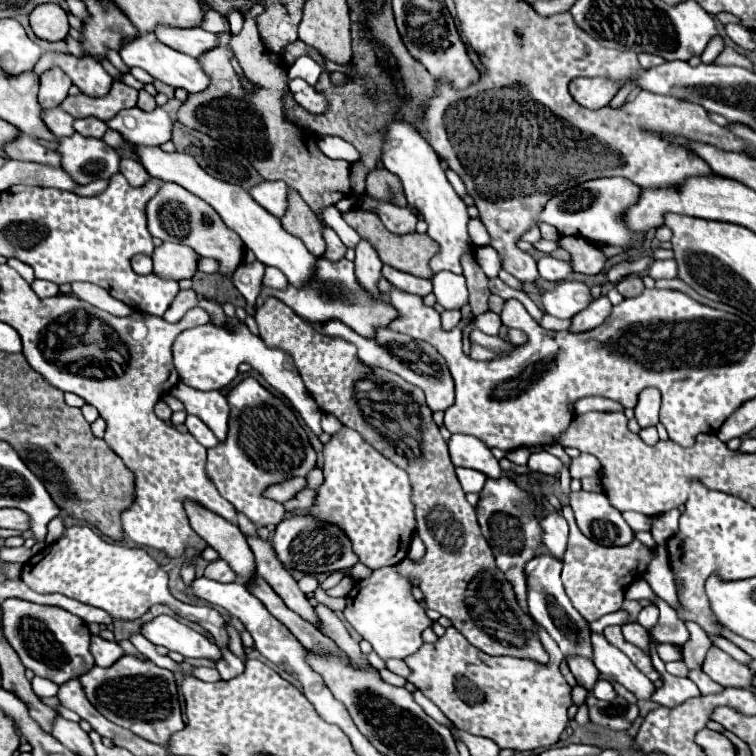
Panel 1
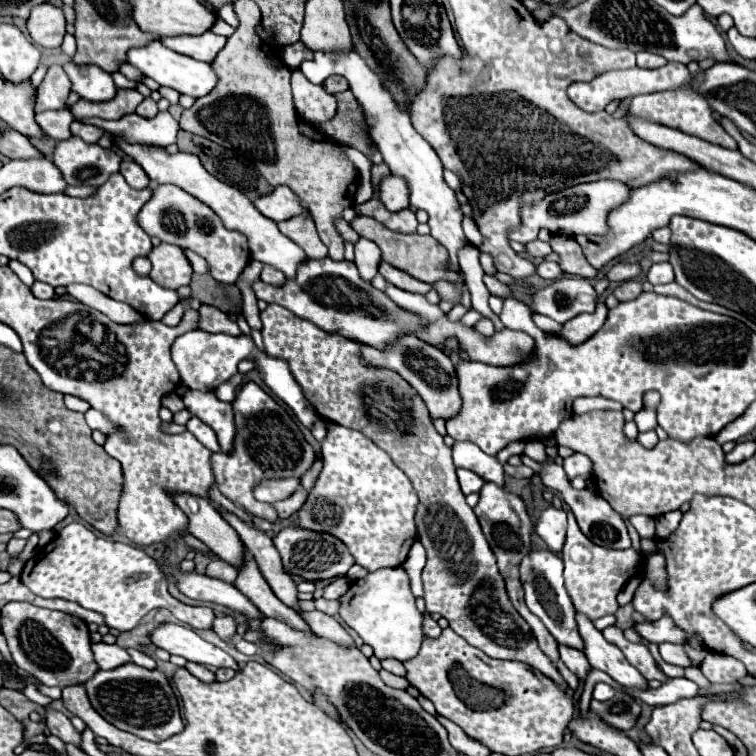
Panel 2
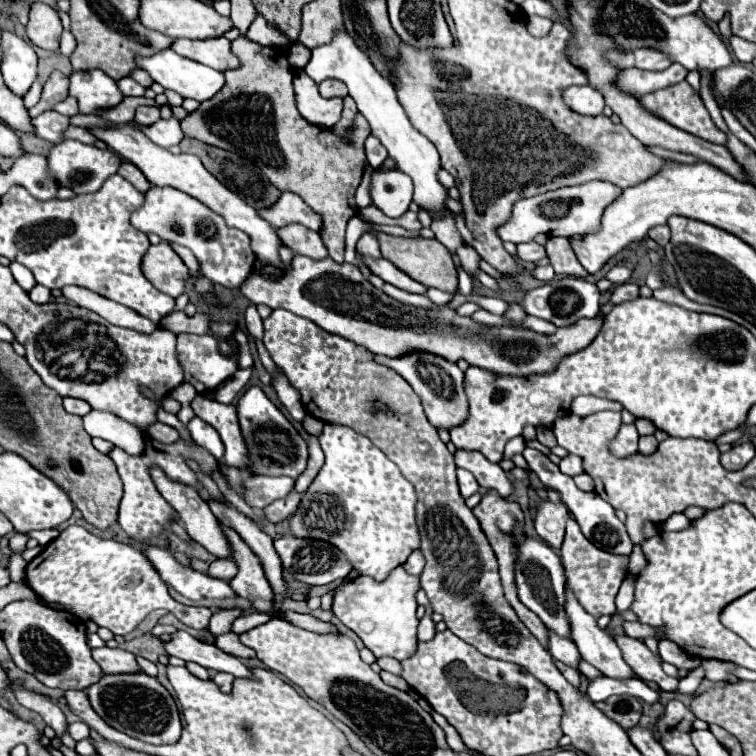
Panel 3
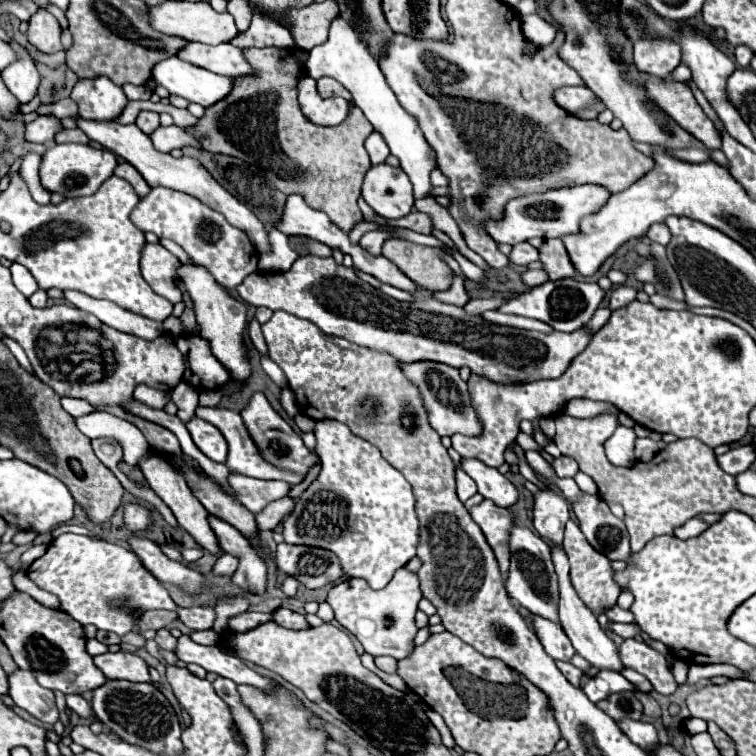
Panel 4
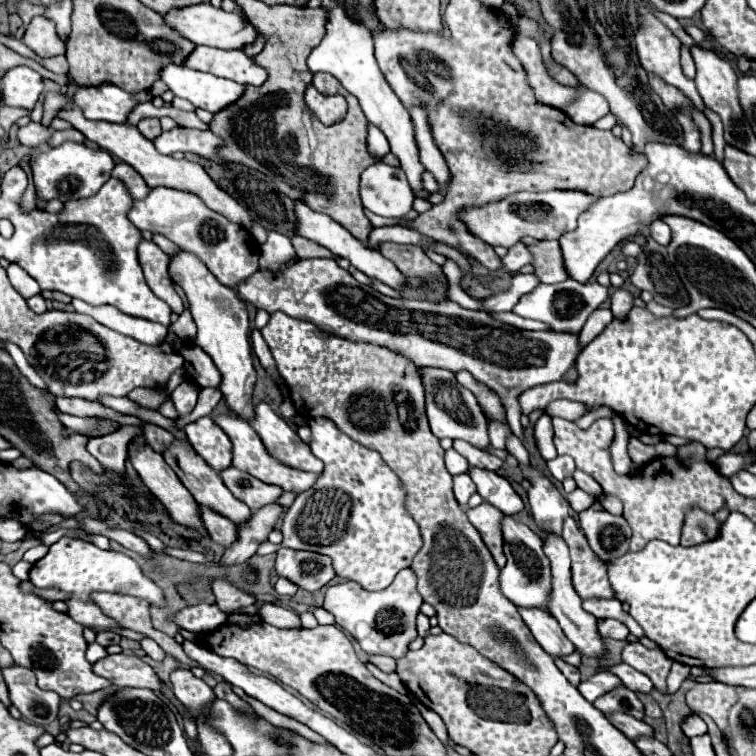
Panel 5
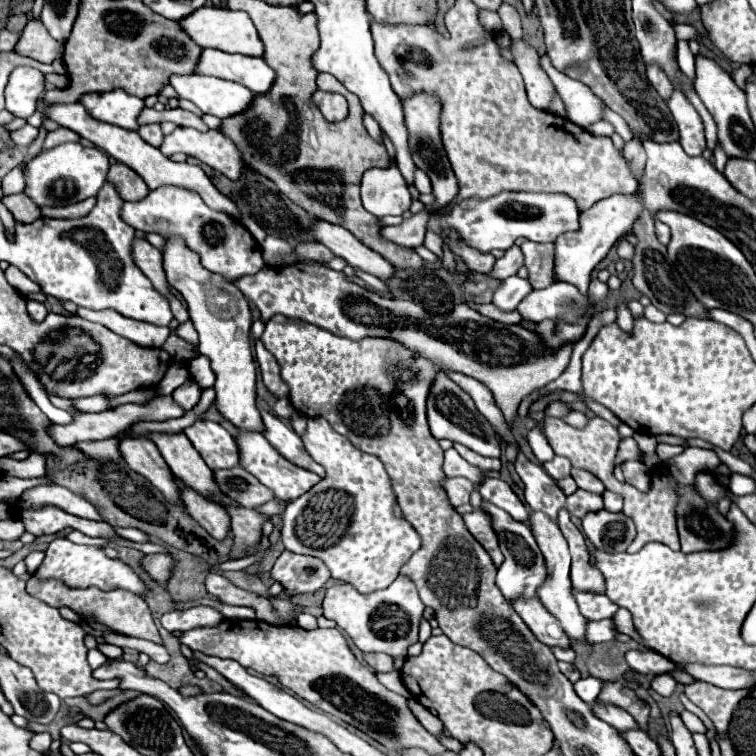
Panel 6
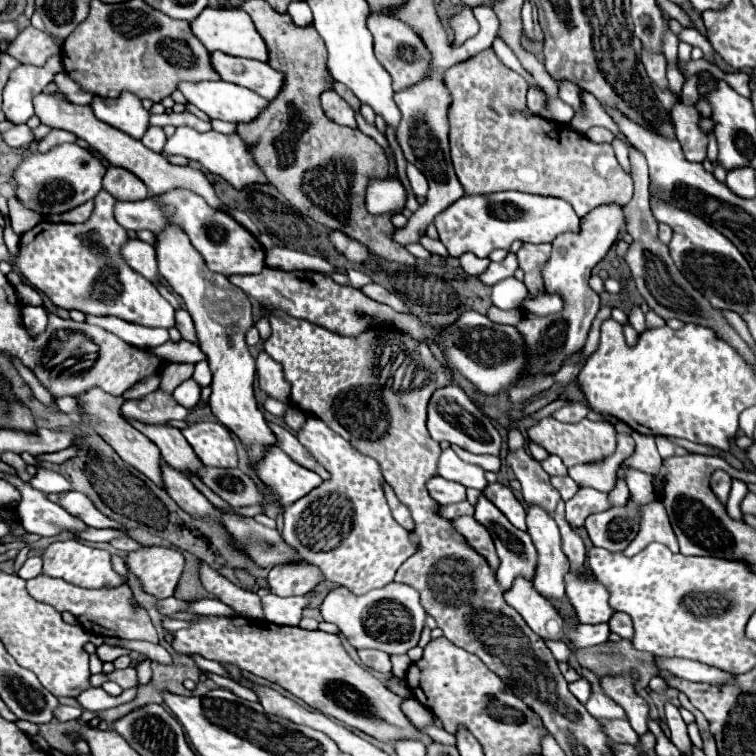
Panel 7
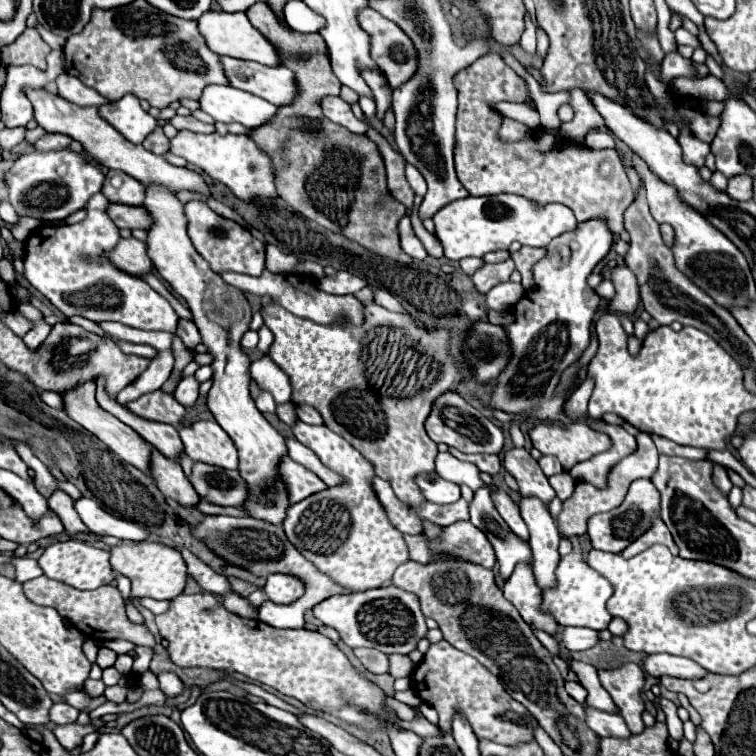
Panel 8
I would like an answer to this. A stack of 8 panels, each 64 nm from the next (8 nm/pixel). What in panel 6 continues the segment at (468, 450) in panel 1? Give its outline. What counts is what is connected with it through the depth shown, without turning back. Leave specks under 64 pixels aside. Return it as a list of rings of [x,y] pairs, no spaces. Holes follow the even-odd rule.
[[[484,476],[482,482],[478,484],[478,492],[480,492],[482,500],[492,502],[494,506],[506,510],[514,520],[524,522],[528,518],[528,510],[524,508],[520,498],[512,492],[512,488],[504,480]]]

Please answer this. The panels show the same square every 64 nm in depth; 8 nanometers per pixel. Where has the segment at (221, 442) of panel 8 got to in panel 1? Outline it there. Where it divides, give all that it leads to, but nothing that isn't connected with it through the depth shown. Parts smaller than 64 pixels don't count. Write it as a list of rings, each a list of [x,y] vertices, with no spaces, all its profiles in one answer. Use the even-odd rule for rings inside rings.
[[[192,414],[186,416],[186,428],[188,428],[188,432],[190,432],[202,446],[212,448],[212,446],[218,444],[214,432],[212,432],[200,418],[196,418],[196,416],[192,416]]]

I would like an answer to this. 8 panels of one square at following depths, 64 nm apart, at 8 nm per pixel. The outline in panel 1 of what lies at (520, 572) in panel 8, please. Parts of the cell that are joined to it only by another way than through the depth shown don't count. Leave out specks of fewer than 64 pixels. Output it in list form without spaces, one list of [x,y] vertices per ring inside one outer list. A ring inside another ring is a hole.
[[[572,656],[568,658],[568,666],[570,666],[570,672],[574,674],[576,682],[580,686],[584,686],[588,692],[596,686],[596,682],[600,680],[600,672],[596,670],[596,666],[586,660],[586,658],[580,658],[580,656]]]

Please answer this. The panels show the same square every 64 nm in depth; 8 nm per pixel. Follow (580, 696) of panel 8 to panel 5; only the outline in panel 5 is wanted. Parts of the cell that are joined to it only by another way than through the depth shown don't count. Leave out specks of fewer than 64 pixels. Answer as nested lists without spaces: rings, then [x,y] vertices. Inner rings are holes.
[[[608,670],[596,672],[592,678],[588,678],[588,680],[584,680],[584,682],[578,684],[580,694],[584,698],[588,698],[590,702],[594,702],[596,698],[604,696],[606,692],[610,692],[612,688],[618,688],[618,686],[622,686],[622,680],[616,674],[608,672]]]

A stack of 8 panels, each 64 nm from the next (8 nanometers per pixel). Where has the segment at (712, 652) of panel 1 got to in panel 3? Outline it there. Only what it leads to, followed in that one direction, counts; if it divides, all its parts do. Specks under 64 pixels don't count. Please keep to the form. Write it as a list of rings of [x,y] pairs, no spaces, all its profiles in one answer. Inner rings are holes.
[[[703,659],[702,665],[705,669],[705,677],[712,682],[726,682],[734,676],[738,664],[728,664],[724,660]]]

